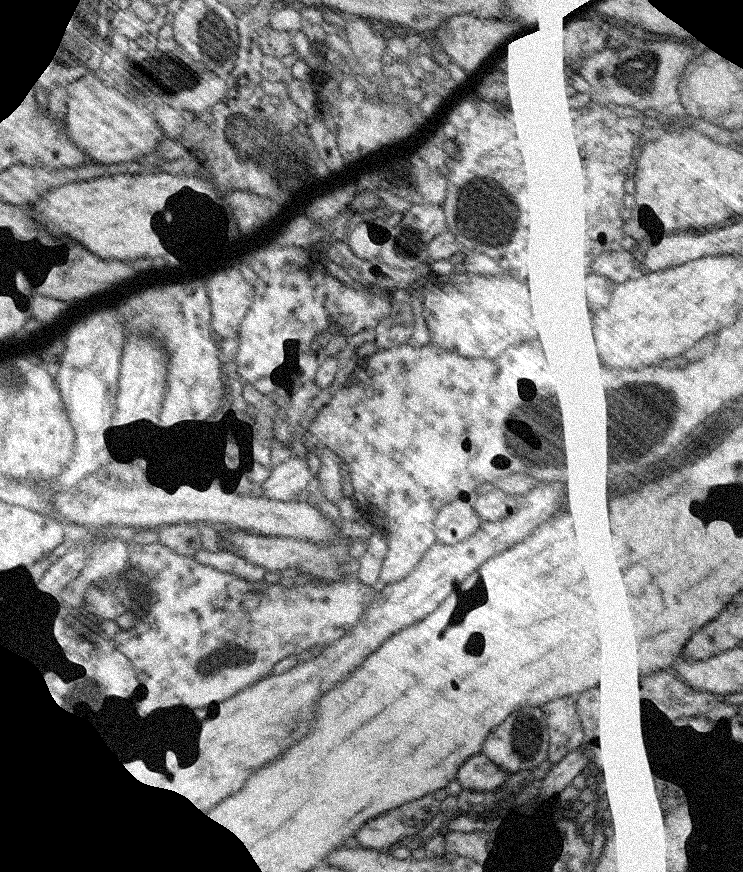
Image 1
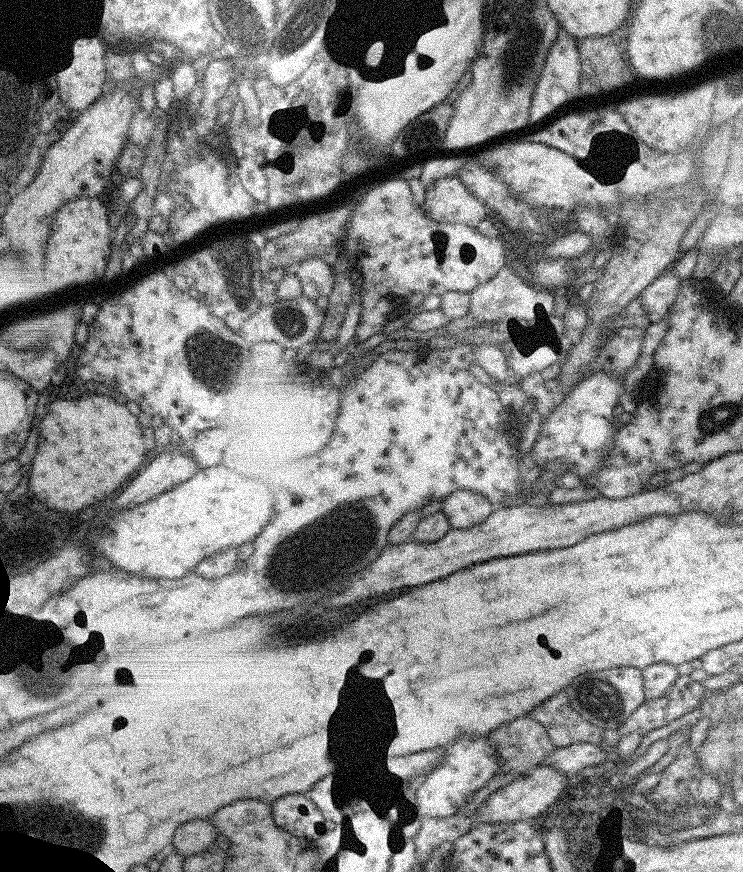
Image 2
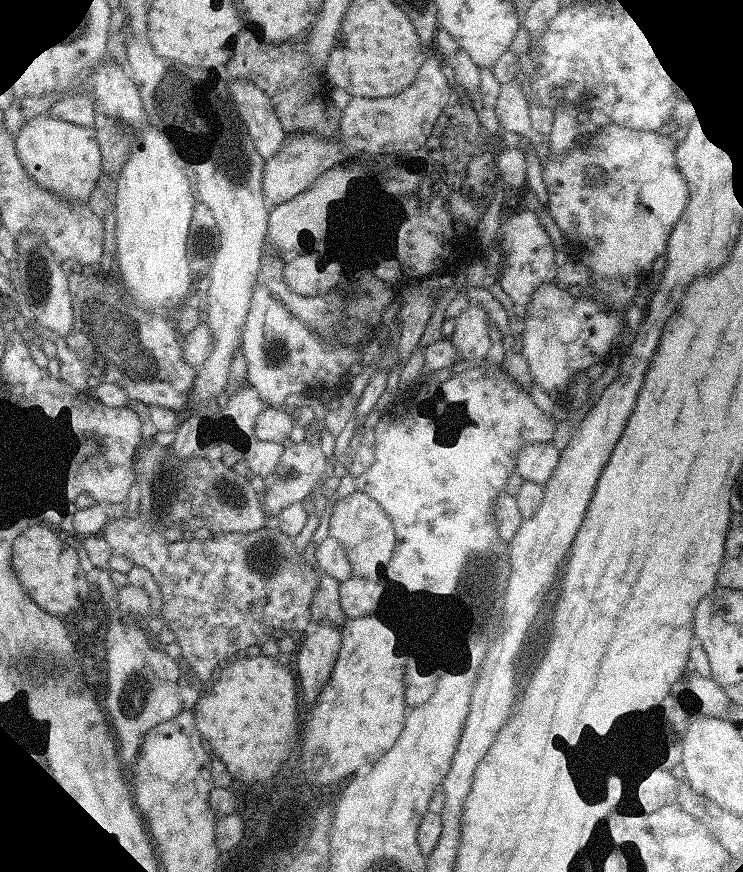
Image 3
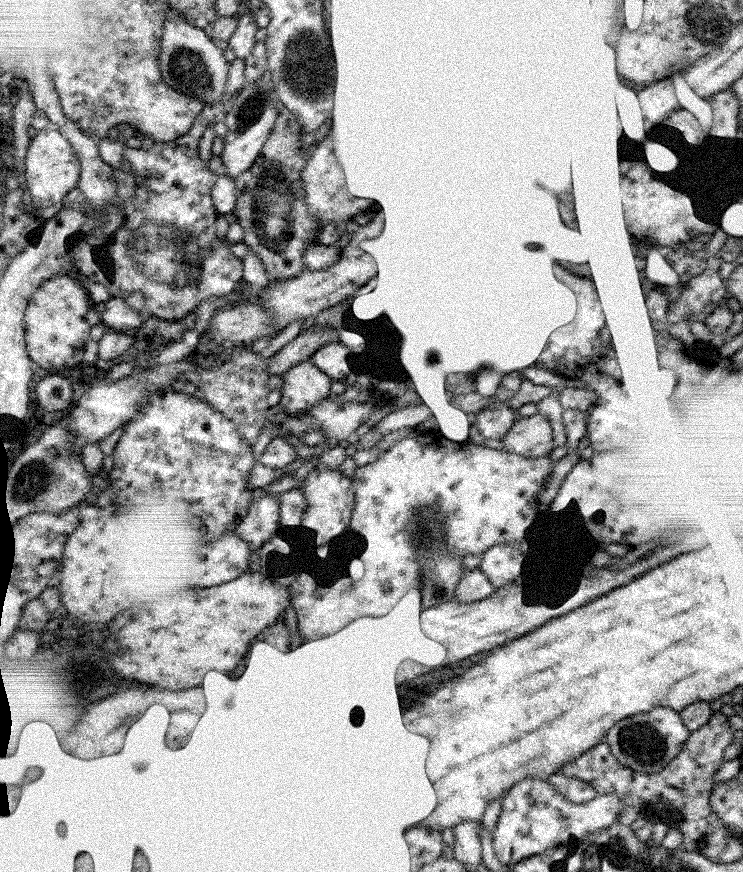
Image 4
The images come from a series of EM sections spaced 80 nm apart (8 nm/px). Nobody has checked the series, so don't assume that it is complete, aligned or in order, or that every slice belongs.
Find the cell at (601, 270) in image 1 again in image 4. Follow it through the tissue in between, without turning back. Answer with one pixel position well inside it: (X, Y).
(262, 524)

